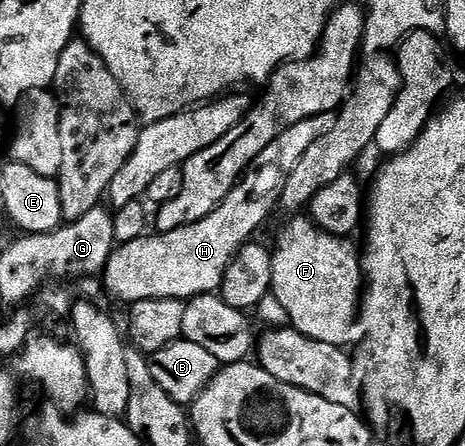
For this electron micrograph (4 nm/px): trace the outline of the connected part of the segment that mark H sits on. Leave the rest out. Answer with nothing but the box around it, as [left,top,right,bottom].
[102,115,332,303]

